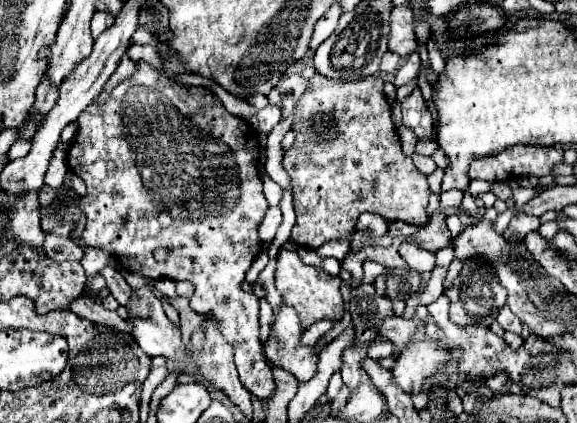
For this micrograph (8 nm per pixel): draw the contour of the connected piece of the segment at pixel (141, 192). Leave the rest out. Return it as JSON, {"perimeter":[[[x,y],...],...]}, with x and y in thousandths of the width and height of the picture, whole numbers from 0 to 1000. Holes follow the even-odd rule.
{"perimeter":[[[243,144],[239,149],[243,163],[239,163],[239,248],[229,239],[215,239],[208,225],[208,296],[205,296],[205,281],[198,267],[184,272],[180,277],[180,258],[177,253],[163,253],[156,248],[139,277],[135,277],[135,319],[128,324],[125,343],[121,343],[121,357],[118,357],[118,390],[125,400],[128,414],[135,414],[149,442],[153,442],[153,461],[139,470],[139,494],[149,504],[149,541],[142,551],[142,565],[159,579],[159,584],[173,584],[187,598],[198,598],[194,608],[222,641],[232,641],[232,645],[246,645],[253,655],[267,655],[267,660],[281,660],[281,655],[295,655],[302,664],[333,664],[340,688],[336,688],[336,702],[329,707],[329,726],[347,740],[347,745],[357,745],[357,740],[367,740],[371,754],[378,759],[378,778],[385,783],[385,792],[392,797],[392,806],[399,806],[399,816],[406,820],[406,858],[409,858],[409,872],[412,872],[412,887],[416,887],[416,901],[419,910],[426,910],[426,920],[458,943],[458,939],[468,939],[478,920],[478,901],[471,891],[471,868],[468,858],[458,849],[458,830],[454,830],[454,811],[451,811],[451,764],[447,764],[447,702],[440,702],[437,693],[426,693],[419,683],[419,669],[426,660],[426,641],[433,636],[437,617],[444,612],[444,603],[454,593],[454,574],[451,574],[451,560],[447,560],[447,532],[464,494],[464,480],[458,470],[458,456],[454,456],[454,423],[447,414],[447,390],[451,390],[451,343],[447,343],[447,319],[440,319],[440,310],[433,305],[433,296],[416,281],[416,277],[406,277],[399,272],[385,243],[378,234],[371,234],[371,225],[364,215],[357,215],[354,206],[312,206],[308,196],[302,196],[298,187],[288,187],[284,177],[277,177],[277,168],[270,168],[263,154]],[[274,579],[288,579],[295,589],[295,608],[284,617],[284,622],[274,622],[267,612],[267,589]]]}

